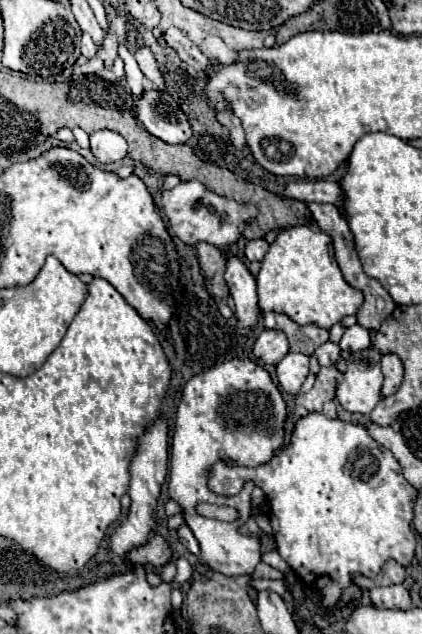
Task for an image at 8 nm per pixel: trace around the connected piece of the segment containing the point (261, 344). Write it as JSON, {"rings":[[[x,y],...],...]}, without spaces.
{"rings":[[[264,330],[254,344],[254,356],[262,364],[278,364],[288,354],[288,340],[278,330]]]}

